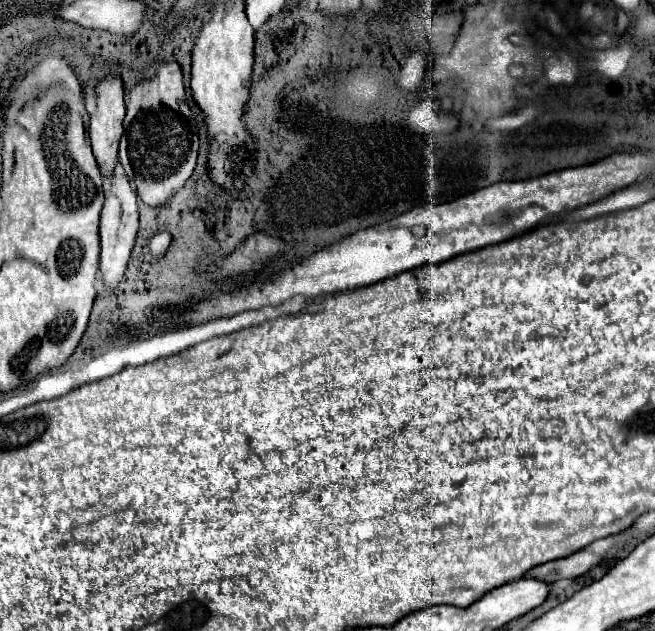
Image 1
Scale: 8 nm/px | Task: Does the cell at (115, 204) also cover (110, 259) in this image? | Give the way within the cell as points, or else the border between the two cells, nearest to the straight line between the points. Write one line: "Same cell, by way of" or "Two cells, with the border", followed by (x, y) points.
Same cell, by way of (106, 232)

